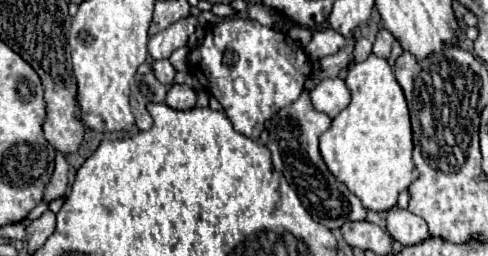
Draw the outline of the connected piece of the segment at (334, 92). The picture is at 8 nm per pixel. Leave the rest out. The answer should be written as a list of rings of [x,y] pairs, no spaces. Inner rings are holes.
[[[324,78],[312,92],[310,92],[310,98],[312,98],[312,104],[318,112],[324,112],[328,114],[330,118],[336,118],[346,106],[348,106],[348,100],[350,100],[350,92],[348,92],[348,86],[344,84],[342,78]]]

